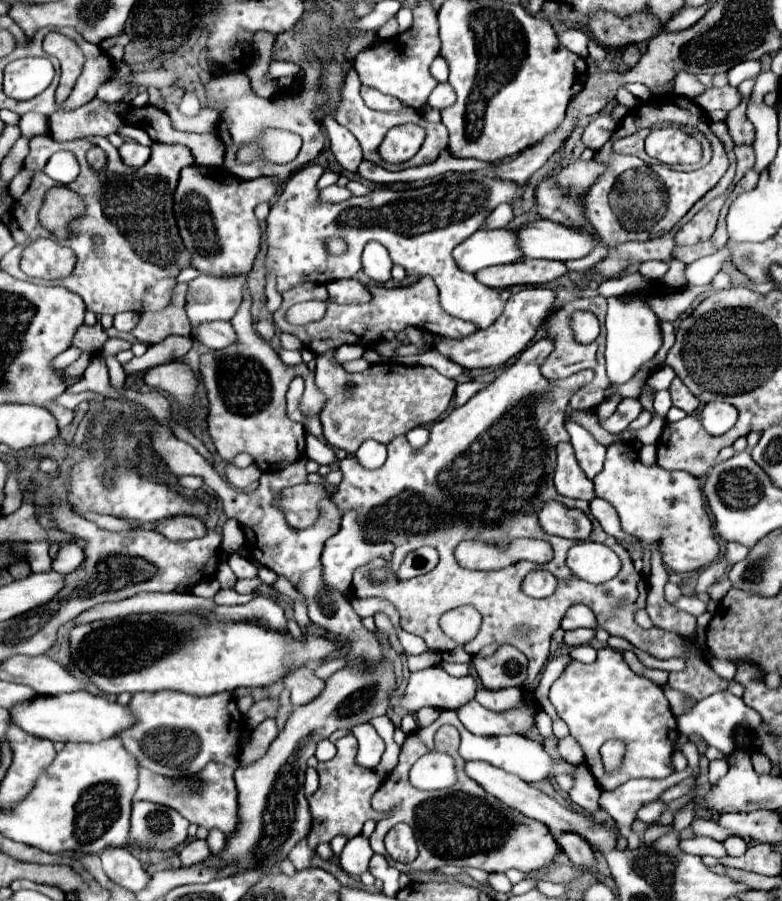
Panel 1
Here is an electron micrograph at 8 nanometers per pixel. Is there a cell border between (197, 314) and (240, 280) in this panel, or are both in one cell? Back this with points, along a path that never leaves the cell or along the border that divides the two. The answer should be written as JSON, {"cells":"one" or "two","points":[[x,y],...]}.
{"cells":"one","points":[[203,310]]}

